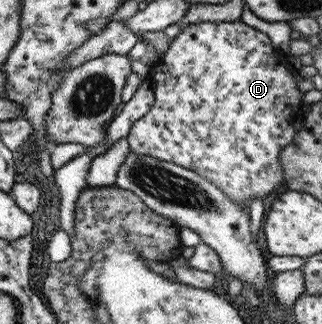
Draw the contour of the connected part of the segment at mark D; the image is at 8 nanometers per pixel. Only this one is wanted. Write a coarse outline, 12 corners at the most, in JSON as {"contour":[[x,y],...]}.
{"contour":[[183,26],[129,150],[226,198],[282,184],[304,91],[266,34]]}

